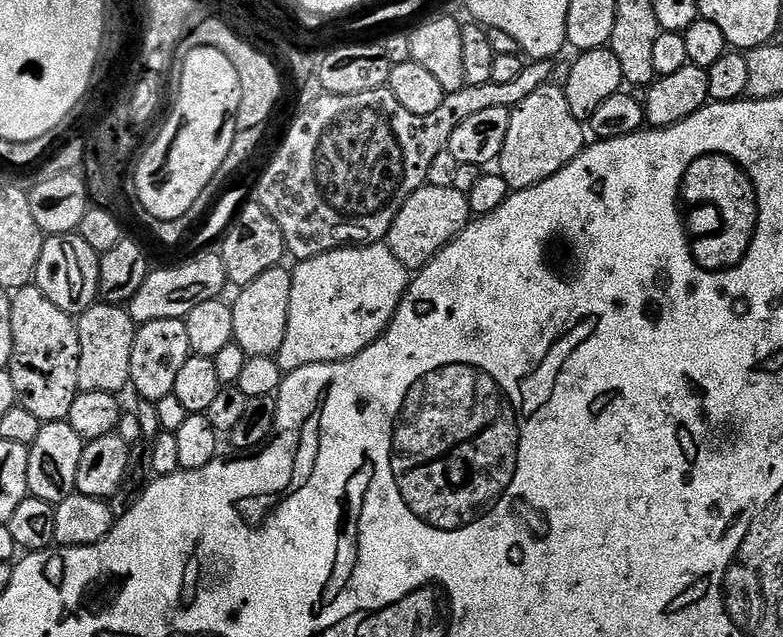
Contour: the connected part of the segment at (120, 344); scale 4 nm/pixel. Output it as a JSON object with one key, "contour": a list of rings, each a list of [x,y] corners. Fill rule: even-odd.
{"contour":[[[97,302],[91,308],[80,313],[76,329],[80,343],[80,361],[78,362],[78,386],[80,392],[120,391],[130,384],[130,350],[134,350],[134,338],[137,325],[130,318],[127,307]]]}

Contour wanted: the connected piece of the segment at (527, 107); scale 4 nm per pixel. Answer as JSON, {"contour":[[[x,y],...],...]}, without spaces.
{"contour":[[[553,82],[543,84],[530,98],[522,98],[517,108],[511,109],[510,130],[506,130],[506,146],[498,161],[498,175],[506,181],[509,189],[519,190],[546,182],[558,170],[562,170],[578,154],[584,151],[586,128],[570,110],[566,94]]]}

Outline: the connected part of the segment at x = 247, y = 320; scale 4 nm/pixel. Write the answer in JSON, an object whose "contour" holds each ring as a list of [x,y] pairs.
{"contour":[[[281,266],[274,270],[266,270],[250,286],[239,289],[235,293],[236,300],[231,301],[234,314],[234,330],[232,339],[248,357],[275,357],[282,350],[282,342],[286,342],[286,322],[290,314],[290,290],[292,289],[292,273]]]}

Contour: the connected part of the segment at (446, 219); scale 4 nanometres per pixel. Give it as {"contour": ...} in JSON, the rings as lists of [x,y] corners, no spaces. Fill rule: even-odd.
{"contour":[[[429,182],[410,194],[410,198],[400,205],[398,218],[394,218],[390,226],[386,237],[387,246],[406,269],[419,270],[427,266],[473,219],[467,195],[444,184]]]}

